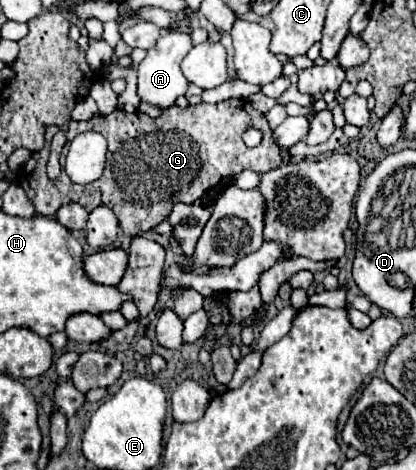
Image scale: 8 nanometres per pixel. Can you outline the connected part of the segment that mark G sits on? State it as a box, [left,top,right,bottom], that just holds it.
[21,100,281,236]

